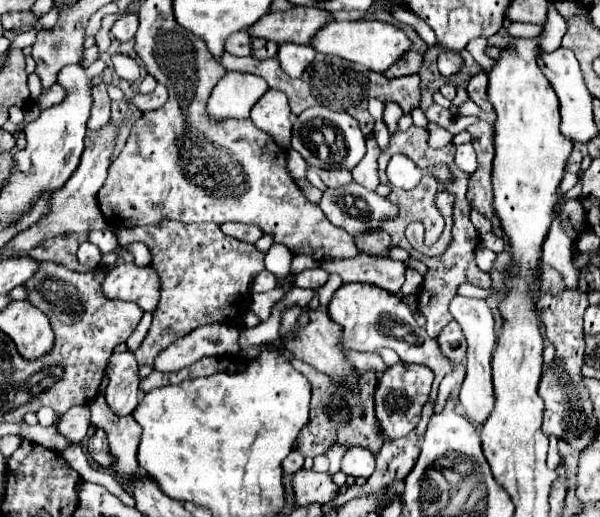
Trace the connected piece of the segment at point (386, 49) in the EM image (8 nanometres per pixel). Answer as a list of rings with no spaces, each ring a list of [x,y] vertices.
[[[331,21],[327,27],[323,27],[311,43],[319,53],[327,55],[337,55],[341,59],[361,63],[373,71],[387,71],[405,51],[411,49],[411,39],[401,31],[399,27],[383,21]]]

